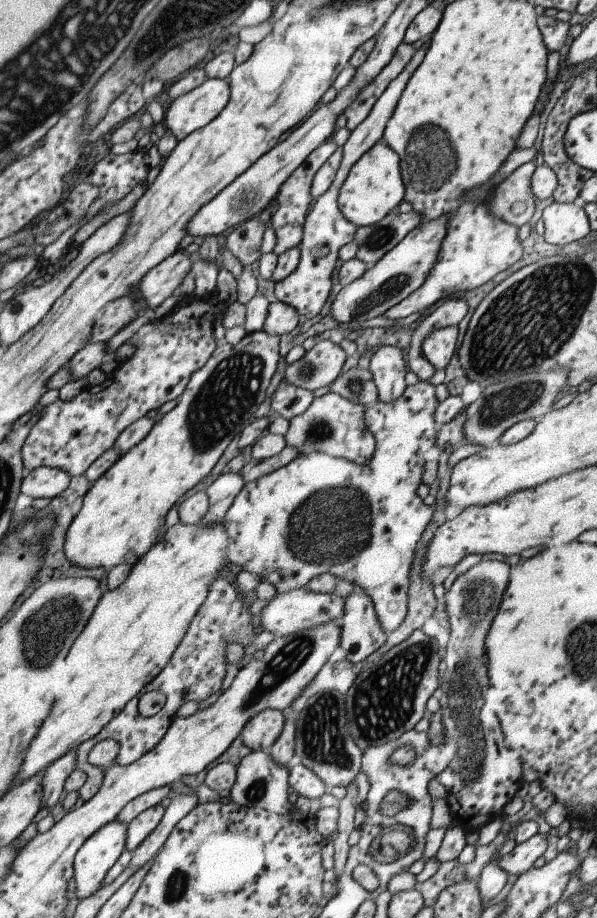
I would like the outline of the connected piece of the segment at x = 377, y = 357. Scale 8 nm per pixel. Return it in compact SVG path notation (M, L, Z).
M378 346L369 360L368 372L376 389L376 400L389 403L398 400L406 385L404 376L407 372L401 350L393 346Z

